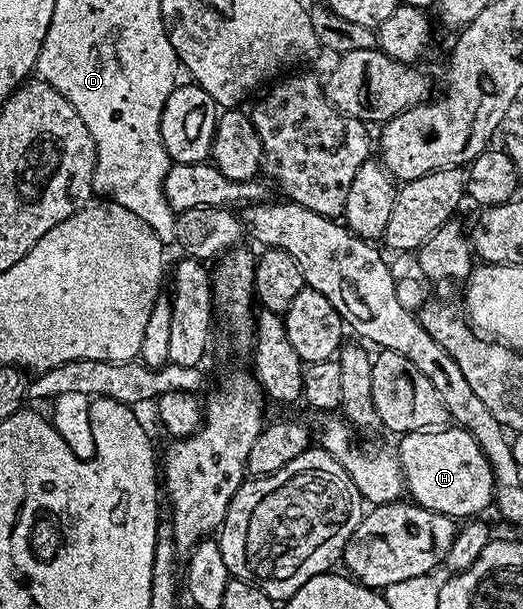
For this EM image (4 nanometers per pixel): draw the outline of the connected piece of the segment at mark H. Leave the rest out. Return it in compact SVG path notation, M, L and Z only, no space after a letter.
M451 424L446 428L409 431L398 441L405 490L415 505L456 520L474 519L492 505L495 481L491 465L468 430Z

